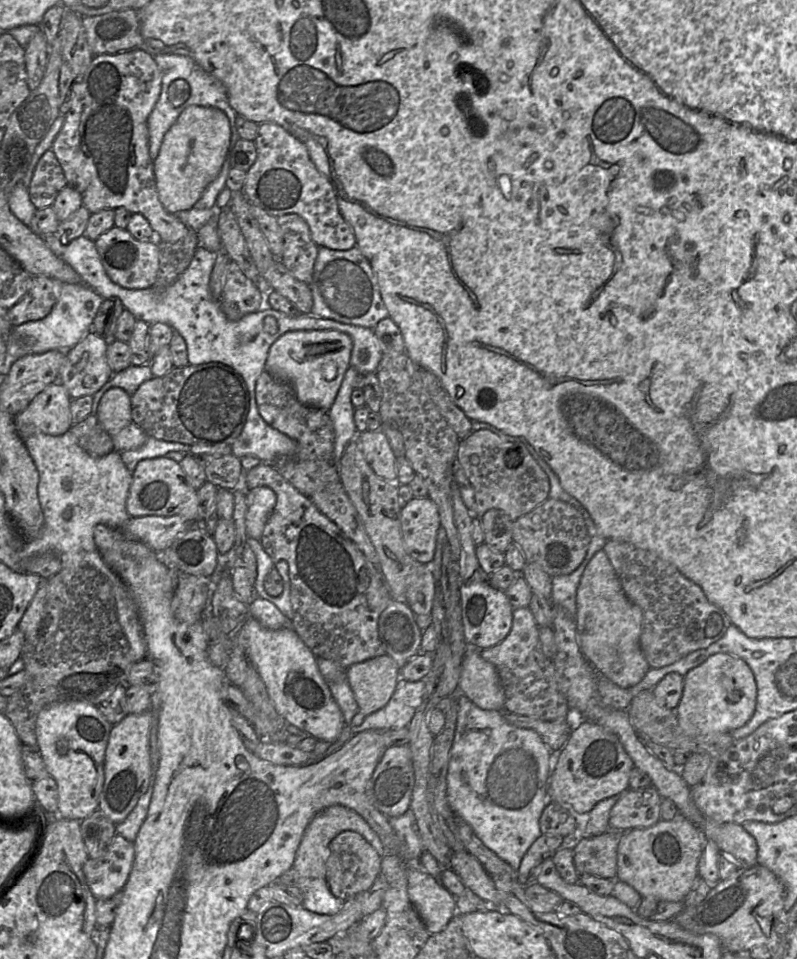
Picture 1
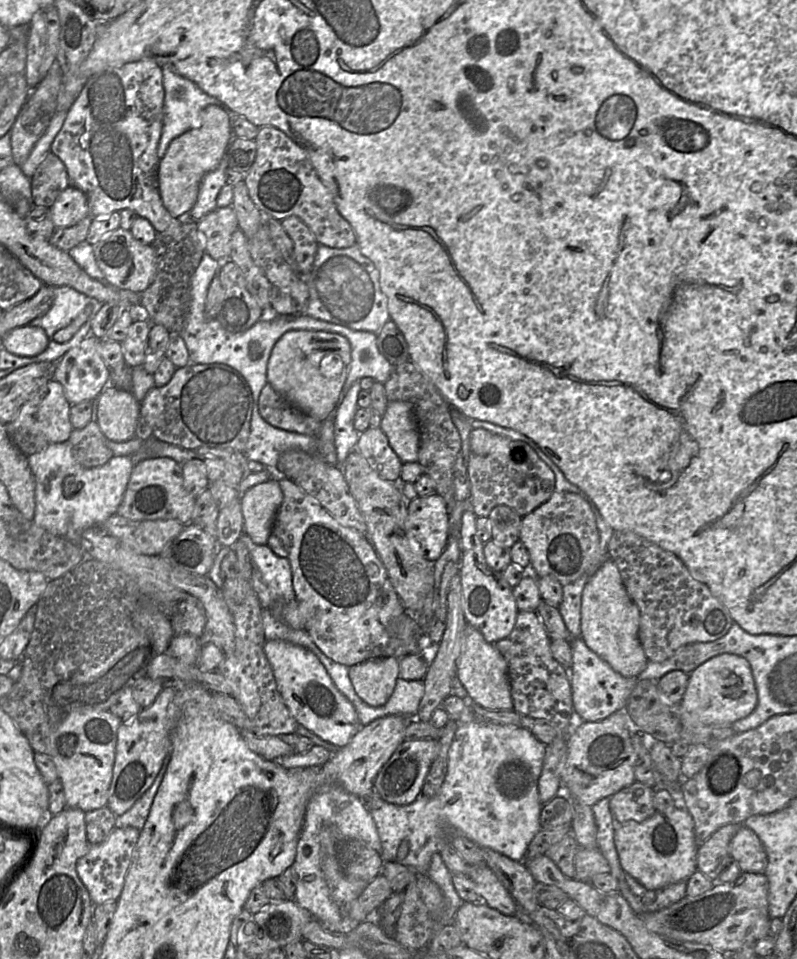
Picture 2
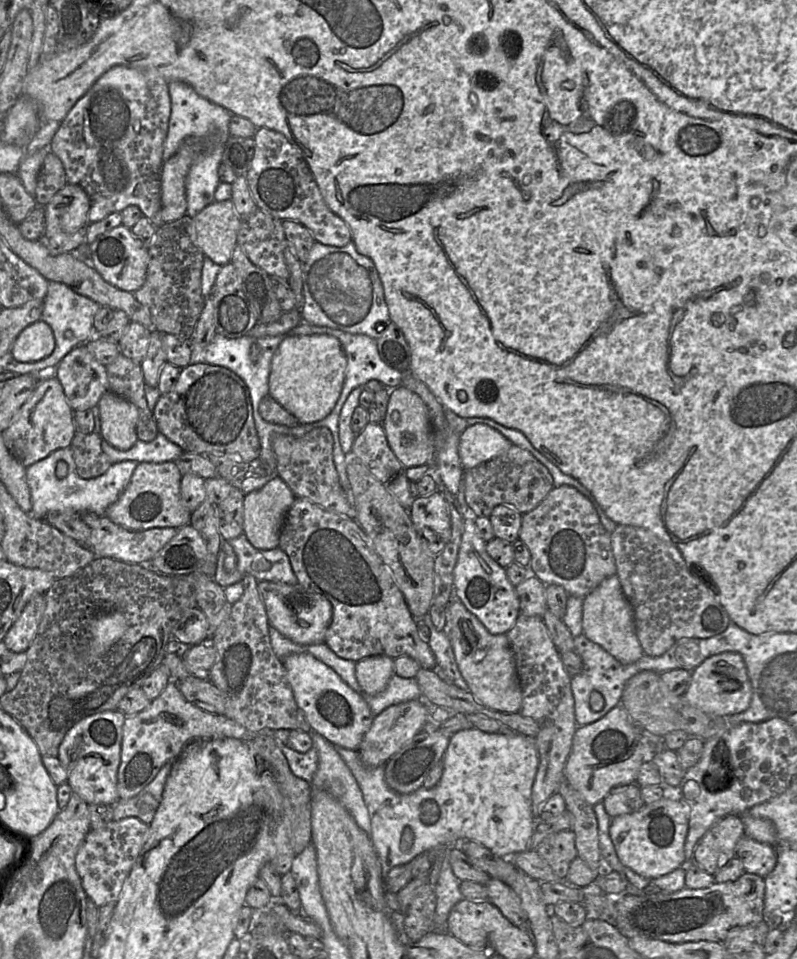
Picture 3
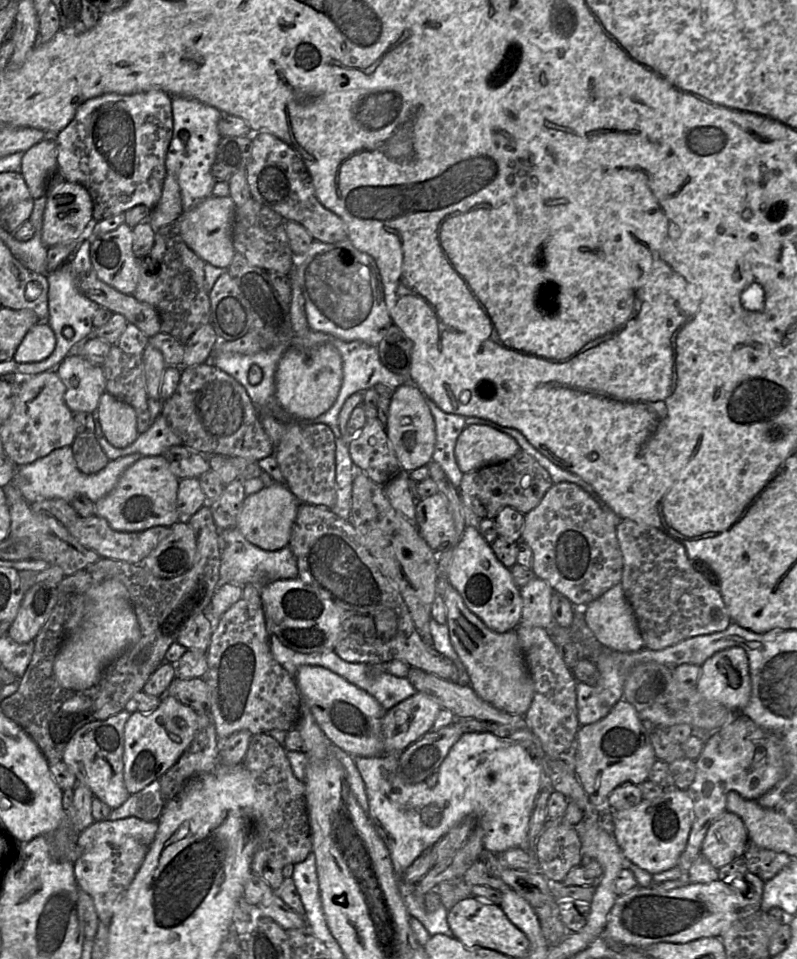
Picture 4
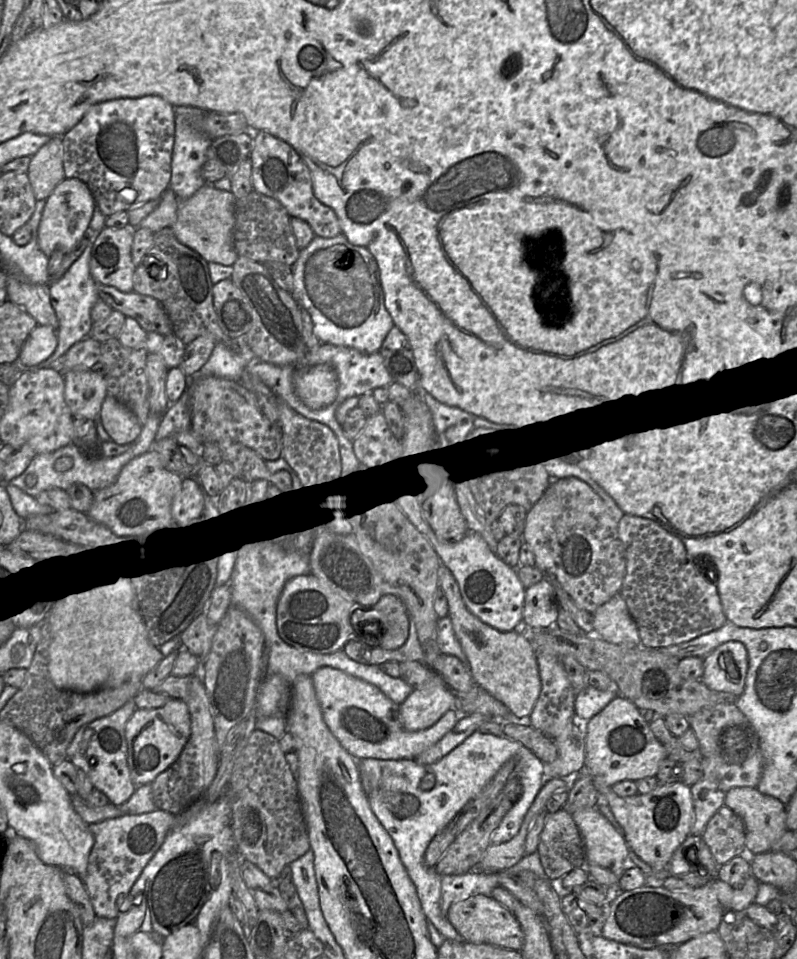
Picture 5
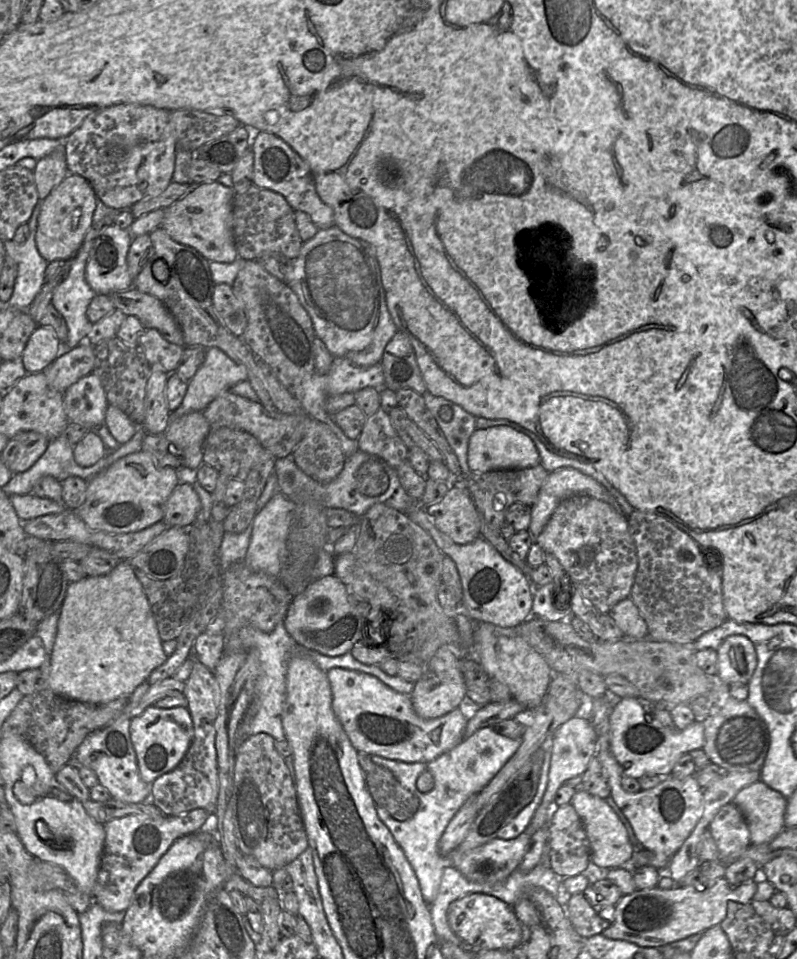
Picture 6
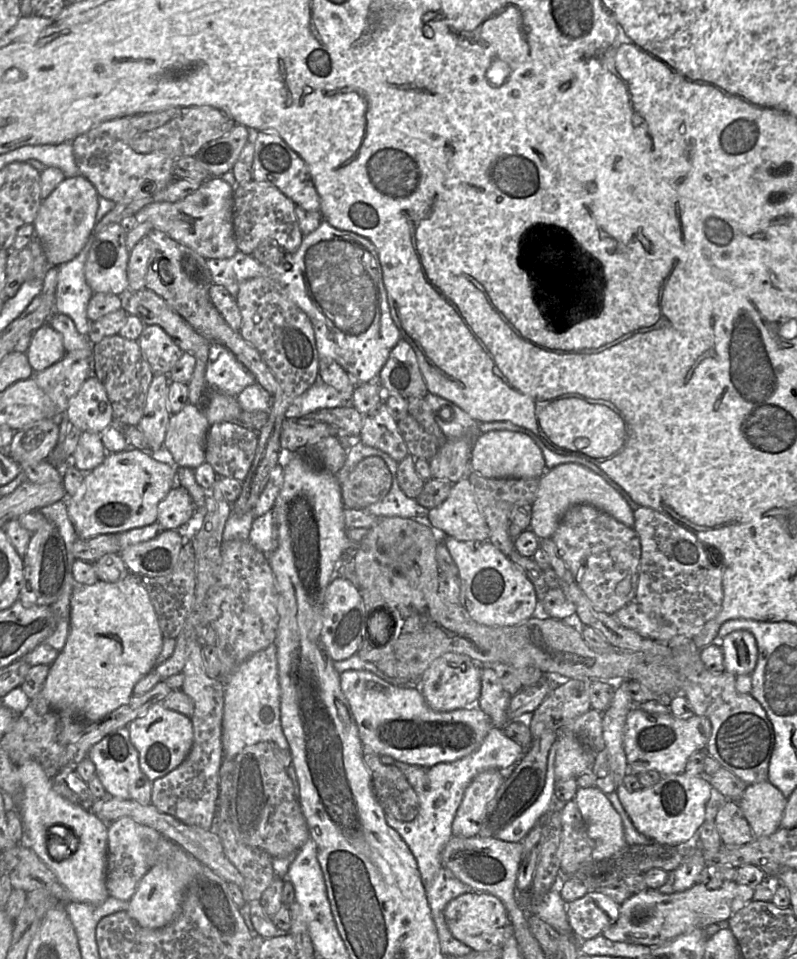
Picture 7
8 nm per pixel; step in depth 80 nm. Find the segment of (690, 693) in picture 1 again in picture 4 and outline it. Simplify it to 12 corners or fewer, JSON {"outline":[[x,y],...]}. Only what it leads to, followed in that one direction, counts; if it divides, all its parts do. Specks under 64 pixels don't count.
{"outline":[[741,647],[701,665],[695,686],[707,700],[741,711],[751,697]]}

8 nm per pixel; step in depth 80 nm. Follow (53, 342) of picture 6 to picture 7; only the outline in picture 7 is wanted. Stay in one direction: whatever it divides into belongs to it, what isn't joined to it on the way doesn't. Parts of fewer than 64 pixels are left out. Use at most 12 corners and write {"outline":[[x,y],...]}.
{"outline":[[45,323],[26,355],[36,373],[66,353],[61,334]]}

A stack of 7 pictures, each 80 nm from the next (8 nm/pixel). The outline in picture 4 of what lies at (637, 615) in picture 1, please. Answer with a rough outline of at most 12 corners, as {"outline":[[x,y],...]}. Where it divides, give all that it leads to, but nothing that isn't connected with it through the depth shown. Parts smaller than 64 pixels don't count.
{"outline":[[621,583],[582,609],[590,633],[624,653],[646,648]]}

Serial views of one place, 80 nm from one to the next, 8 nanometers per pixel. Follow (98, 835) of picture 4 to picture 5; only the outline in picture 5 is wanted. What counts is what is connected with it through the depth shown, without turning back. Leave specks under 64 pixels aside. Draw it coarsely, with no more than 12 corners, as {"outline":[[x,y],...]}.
{"outline":[[163,810],[88,824],[83,883],[114,919],[185,818]]}

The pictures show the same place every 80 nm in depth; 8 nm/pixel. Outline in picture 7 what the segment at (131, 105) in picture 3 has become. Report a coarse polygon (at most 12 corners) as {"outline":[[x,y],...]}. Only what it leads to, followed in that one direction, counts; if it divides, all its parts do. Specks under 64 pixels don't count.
{"outline":[[130,117],[72,140],[80,174],[115,203],[153,196],[174,159],[135,152]]}

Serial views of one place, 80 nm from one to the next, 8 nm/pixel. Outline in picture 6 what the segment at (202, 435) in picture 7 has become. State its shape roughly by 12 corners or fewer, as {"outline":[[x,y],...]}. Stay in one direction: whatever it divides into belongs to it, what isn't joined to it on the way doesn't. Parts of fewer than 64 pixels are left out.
{"outline":[[200,411],[171,419],[165,435],[183,466],[204,463],[210,429]]}

